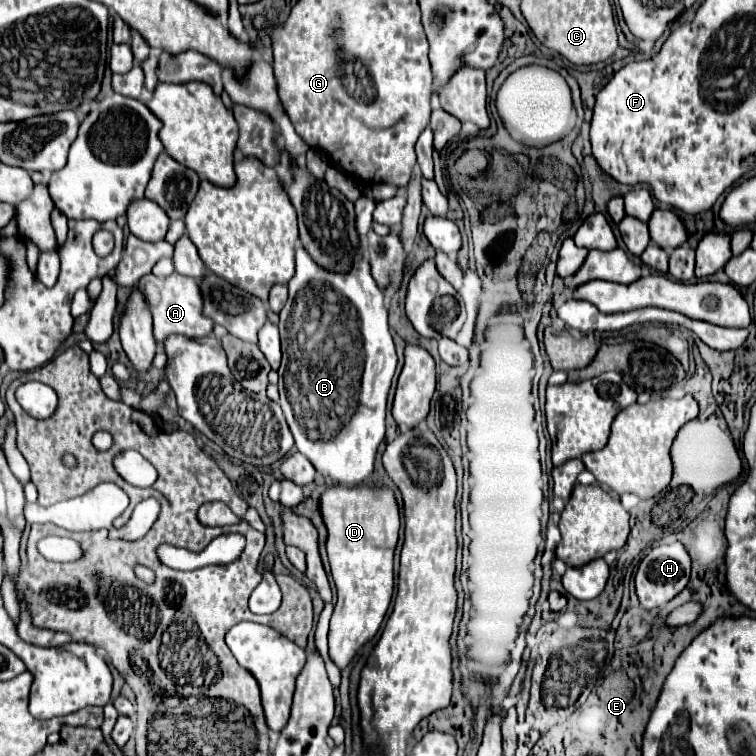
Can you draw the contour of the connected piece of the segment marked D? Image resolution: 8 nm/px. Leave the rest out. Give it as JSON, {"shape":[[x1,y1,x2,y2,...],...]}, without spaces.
{"shape":[[332,484,332,488,328,488,322,494,320,510,328,528,326,550,328,550,330,570,336,582,336,590,338,590,338,602,336,602,336,608,330,620,330,632,328,632,328,654,330,654,330,660,336,664,336,668,344,670,354,660,358,650,376,636,384,620,384,614,388,610,388,604,394,592,392,558,394,558,396,542,398,542,400,516,398,516,398,508,396,508,396,500,392,492,388,490,376,492,376,490,368,490,366,486,350,488,350,486,340,486,340,484]]}

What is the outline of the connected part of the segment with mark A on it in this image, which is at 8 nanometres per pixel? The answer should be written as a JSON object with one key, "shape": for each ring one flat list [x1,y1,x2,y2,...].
{"shape":[[178,272,170,274,168,278,156,278,154,274,148,274,140,280,138,286,144,294,144,300,148,302,148,310,154,320,154,338,160,348,164,346,164,338,172,334,184,334,186,338,204,338,212,332,212,320,202,316,202,296,194,278,182,276]]}

